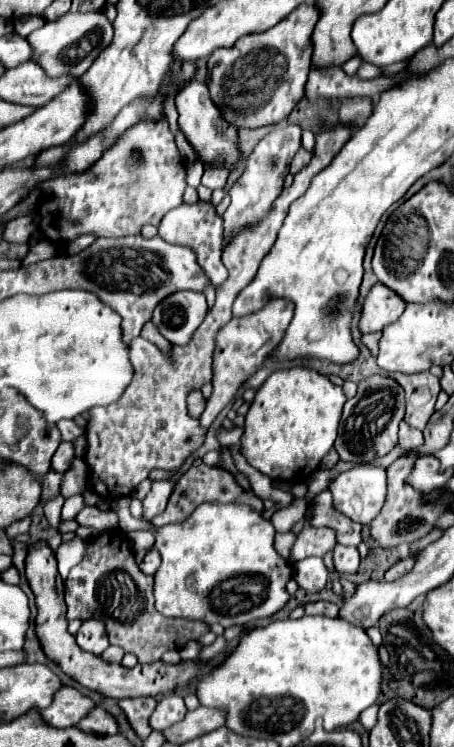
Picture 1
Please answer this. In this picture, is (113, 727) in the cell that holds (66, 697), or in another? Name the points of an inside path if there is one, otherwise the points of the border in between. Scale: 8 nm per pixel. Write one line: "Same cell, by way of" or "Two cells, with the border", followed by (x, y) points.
Two cells, with the border (77, 725), (80, 724), (81, 720), (83, 720), (83, 718), (86, 718), (88, 716), (88, 713), (96, 706)

